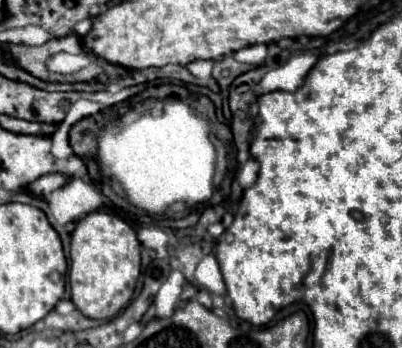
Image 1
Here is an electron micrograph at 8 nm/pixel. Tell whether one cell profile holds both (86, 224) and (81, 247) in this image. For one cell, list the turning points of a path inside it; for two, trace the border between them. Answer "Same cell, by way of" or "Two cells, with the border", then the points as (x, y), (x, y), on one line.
Same cell, by way of (78, 244)

